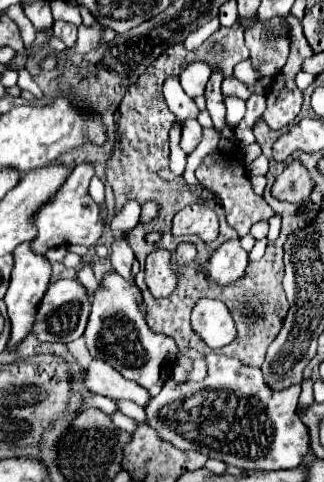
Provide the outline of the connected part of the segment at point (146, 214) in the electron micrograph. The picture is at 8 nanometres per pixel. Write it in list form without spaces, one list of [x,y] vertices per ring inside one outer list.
[[[145,201],[143,205],[141,205],[141,217],[139,217],[139,223],[141,225],[147,225],[147,223],[151,223],[157,215],[159,215],[159,205],[155,203],[155,201]]]

